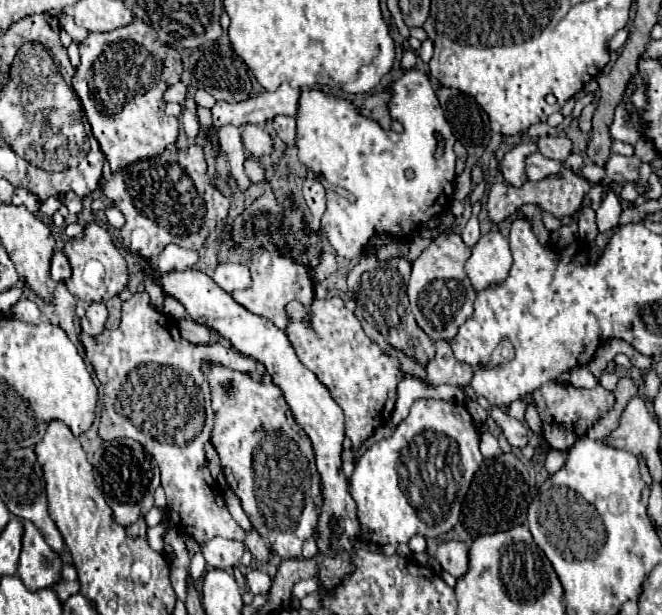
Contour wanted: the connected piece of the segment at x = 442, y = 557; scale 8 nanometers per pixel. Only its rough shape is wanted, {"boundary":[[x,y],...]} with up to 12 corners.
{"boundary":[[445,541],[435,559],[455,577],[465,575],[469,547]]}

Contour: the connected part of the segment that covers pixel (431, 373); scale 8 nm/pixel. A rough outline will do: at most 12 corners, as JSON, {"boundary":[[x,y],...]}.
{"boundary":[[435,341],[425,365],[429,387],[469,389],[476,368],[459,363],[449,341]]}

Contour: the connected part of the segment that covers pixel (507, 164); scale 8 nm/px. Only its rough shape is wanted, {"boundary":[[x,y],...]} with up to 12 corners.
{"boundary":[[527,141],[507,151],[501,173],[513,187],[527,181],[525,157],[537,145]]}

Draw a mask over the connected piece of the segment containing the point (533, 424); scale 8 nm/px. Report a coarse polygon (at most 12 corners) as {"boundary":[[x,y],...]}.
{"boundary":[[533,405],[525,411],[531,431],[541,433],[541,419]]}

